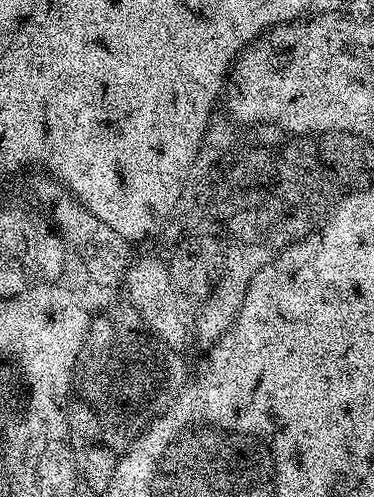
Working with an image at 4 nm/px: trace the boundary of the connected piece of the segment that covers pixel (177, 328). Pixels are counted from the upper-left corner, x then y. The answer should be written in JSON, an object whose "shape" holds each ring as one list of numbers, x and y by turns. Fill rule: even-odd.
{"shape":[[140,257,129,264,124,270,123,288,128,288,127,304,133,305,138,311,140,318,144,320,144,326,155,335,159,341,166,343,170,348,177,351,184,351,184,348,194,341,194,330,196,328,196,313,194,312,193,302,185,295,174,283,174,279,170,275,167,264,163,260,159,261,156,257]]}

